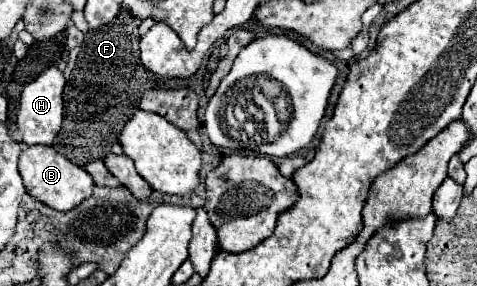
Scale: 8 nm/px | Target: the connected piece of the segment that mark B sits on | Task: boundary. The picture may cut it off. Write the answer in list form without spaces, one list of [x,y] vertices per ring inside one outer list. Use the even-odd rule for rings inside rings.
[[[48,145],[26,147],[22,151],[22,155],[20,155],[18,171],[20,171],[22,179],[24,179],[26,191],[34,199],[38,199],[38,201],[42,201],[42,203],[46,203],[46,205],[50,205],[54,209],[60,209],[60,211],[74,209],[82,201],[86,201],[92,195],[92,189],[96,187],[92,175],[86,169],[74,165],[72,161],[68,161],[64,155],[60,155],[58,151],[54,151]]]

